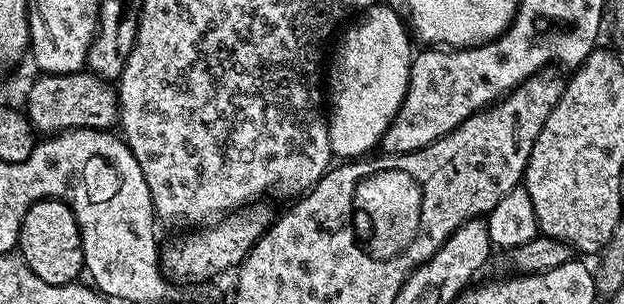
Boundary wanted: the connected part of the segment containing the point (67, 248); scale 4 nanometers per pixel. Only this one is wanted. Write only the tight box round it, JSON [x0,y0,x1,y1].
[17,201,84,284]

